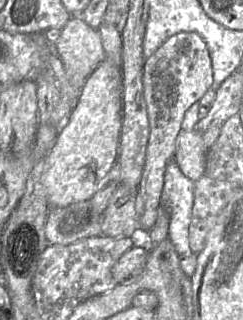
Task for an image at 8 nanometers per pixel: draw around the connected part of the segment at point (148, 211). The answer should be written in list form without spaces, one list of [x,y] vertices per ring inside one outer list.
[[[180,32],[168,38],[145,60],[142,81],[150,132],[135,207],[138,229],[151,231],[161,203],[166,166],[174,159],[184,115],[192,104],[199,102],[213,88],[211,58],[204,39],[196,32]]]

